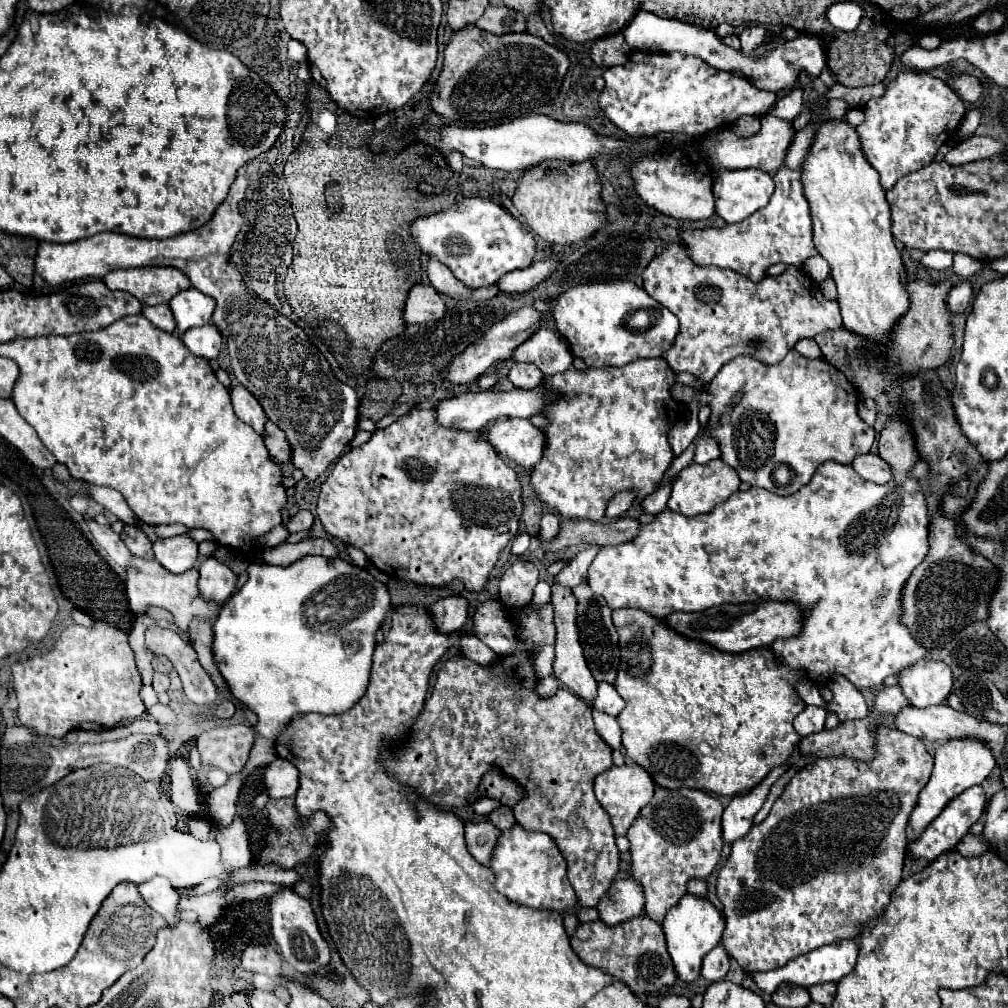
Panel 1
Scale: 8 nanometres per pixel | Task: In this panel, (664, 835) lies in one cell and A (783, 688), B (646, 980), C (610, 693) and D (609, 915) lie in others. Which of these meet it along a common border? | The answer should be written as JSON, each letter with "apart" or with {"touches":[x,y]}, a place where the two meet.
{"A":{"touches":[688,787]},"B":{"touches":[653,919]},"C":"apart","D":{"touches":[643,892]}}

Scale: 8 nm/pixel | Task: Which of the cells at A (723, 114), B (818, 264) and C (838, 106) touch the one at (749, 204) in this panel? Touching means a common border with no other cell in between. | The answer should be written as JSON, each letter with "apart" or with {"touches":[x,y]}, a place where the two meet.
{"A":"apart","B":"apart","C":"apart"}

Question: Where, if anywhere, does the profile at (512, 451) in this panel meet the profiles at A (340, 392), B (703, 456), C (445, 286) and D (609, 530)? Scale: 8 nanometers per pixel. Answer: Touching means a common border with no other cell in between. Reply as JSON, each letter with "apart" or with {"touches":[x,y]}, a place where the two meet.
{"A":"apart","B":"apart","C":"apart","D":"apart"}

